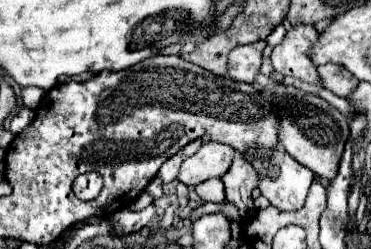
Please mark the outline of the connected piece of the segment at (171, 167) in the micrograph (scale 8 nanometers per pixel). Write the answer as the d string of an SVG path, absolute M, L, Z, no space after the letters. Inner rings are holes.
M194 139L192 143L188 143L188 147L182 147L176 155L172 155L172 157L160 167L160 171L158 171L158 175L162 177L162 183L174 181L176 175L178 175L178 171L180 171L180 163L182 163L186 157L194 155L194 153L200 149L200 145L202 145L202 139Z

